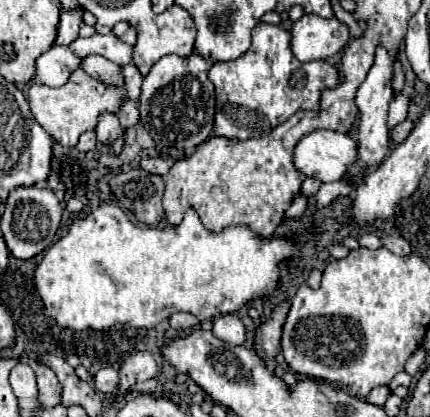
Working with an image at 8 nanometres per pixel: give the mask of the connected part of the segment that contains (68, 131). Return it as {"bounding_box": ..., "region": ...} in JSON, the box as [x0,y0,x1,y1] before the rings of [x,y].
{"bounding_box":[28,64,142,146],"region":[[[134,64],[120,66],[124,74],[124,84],[122,86],[108,86],[92,76],[88,76],[82,68],[72,72],[68,82],[60,88],[52,88],[46,84],[34,82],[28,90],[28,100],[30,100],[30,110],[34,118],[40,122],[40,126],[62,146],[74,146],[80,138],[80,134],[94,130],[98,116],[104,112],[118,114],[120,104],[124,100],[138,100],[140,98],[140,86],[142,86],[142,74]]]}

